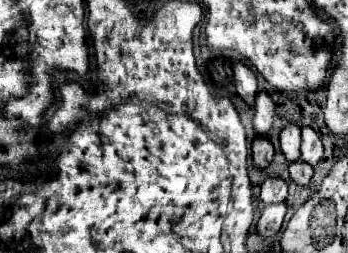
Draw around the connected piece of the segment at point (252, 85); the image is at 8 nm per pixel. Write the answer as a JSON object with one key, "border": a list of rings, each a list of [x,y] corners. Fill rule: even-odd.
{"border":[[[236,62],[234,64],[234,84],[236,84],[238,96],[244,98],[252,106],[254,104],[254,96],[258,92],[256,74],[244,62]]]}

